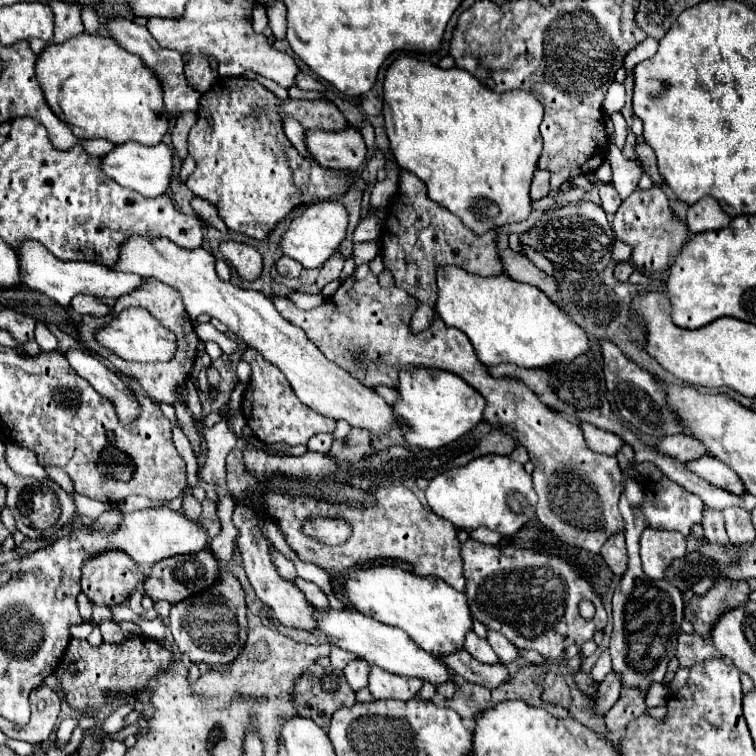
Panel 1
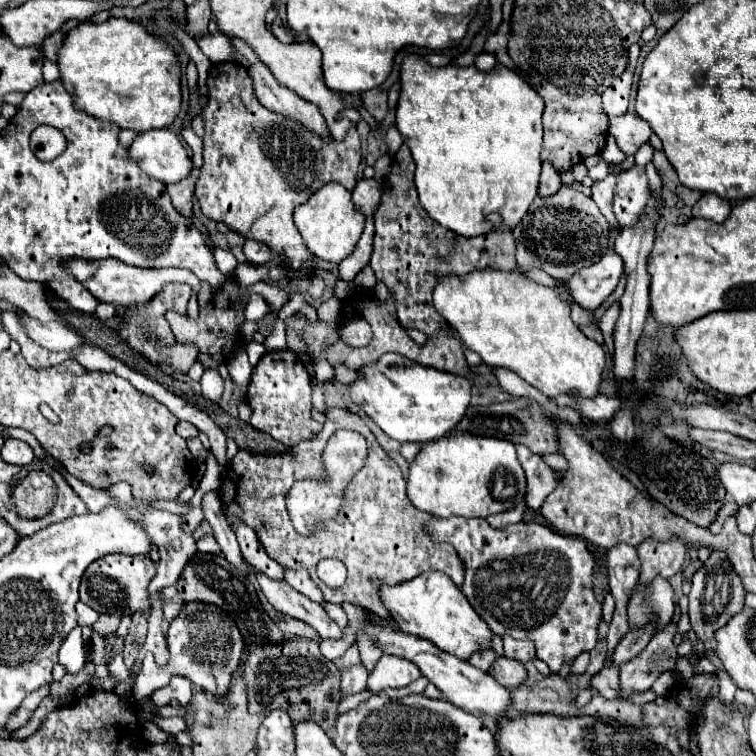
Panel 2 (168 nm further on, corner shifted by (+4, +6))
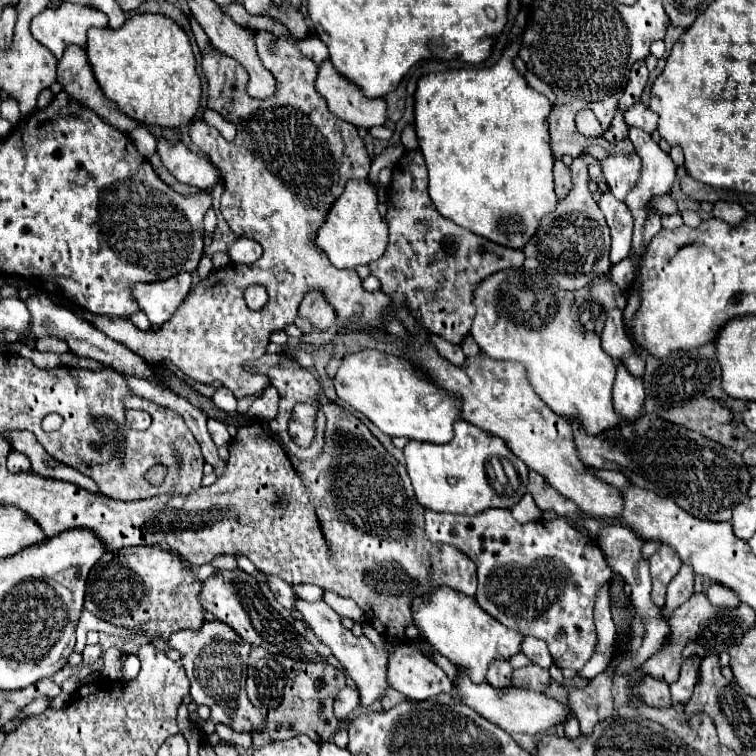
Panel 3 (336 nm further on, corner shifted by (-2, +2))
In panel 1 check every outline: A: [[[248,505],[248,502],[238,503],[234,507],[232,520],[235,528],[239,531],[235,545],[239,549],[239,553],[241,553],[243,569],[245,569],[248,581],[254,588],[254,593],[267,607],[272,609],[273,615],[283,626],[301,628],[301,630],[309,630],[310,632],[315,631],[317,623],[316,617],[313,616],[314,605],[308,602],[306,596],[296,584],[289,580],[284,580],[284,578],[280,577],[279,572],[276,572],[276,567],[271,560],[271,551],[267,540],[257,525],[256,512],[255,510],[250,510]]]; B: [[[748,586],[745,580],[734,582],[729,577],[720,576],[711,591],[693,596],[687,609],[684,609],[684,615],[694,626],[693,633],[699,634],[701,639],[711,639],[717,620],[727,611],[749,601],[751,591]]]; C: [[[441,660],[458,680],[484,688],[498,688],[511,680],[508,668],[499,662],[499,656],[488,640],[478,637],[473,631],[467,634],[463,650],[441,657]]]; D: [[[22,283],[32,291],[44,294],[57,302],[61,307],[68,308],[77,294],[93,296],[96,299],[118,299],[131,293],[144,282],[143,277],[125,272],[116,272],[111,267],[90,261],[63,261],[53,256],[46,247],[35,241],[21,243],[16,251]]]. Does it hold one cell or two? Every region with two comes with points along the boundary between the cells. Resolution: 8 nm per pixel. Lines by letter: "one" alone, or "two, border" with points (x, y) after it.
A: one
B: one
C: two, border (464, 649), (475, 659), (483, 663), (498, 662)
D: one

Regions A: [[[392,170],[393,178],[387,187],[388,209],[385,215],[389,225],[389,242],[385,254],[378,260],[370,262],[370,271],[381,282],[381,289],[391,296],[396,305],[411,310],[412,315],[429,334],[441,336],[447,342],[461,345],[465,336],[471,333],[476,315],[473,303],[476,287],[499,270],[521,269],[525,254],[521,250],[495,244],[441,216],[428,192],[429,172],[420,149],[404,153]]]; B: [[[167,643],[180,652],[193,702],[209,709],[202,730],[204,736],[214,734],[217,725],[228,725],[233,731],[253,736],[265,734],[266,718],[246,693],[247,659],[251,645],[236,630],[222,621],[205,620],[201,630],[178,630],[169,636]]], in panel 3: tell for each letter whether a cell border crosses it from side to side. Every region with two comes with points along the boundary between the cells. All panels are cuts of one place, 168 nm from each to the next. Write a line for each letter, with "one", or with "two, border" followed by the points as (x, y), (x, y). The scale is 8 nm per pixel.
A: one
B: one

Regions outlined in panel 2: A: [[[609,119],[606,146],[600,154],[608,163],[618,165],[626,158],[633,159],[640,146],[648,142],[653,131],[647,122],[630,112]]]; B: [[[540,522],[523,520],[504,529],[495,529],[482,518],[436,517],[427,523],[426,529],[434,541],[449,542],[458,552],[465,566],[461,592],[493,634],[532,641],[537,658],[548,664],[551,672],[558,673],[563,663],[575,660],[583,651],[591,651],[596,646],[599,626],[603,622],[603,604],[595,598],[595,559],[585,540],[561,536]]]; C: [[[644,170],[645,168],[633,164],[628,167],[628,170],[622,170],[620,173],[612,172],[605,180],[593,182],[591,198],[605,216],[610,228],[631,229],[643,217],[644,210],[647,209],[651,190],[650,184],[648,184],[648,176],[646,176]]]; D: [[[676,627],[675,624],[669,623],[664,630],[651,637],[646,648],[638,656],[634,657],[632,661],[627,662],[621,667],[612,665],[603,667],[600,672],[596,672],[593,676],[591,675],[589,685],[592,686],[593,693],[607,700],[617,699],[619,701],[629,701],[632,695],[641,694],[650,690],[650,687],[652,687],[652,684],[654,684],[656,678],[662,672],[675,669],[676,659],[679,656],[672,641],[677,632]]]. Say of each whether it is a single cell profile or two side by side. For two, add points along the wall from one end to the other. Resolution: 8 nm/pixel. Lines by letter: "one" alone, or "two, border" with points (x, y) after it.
A: two, border (609, 134), (615, 139), (617, 147), (625, 158)
B: one
C: two, border (619, 173), (615, 179), (612, 196), (612, 213), (617, 226)
D: two, border (619, 667), (618, 683), (617, 698)

